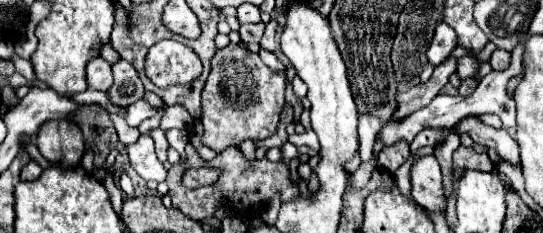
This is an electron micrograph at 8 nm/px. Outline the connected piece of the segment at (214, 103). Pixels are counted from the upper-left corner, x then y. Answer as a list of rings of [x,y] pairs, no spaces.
[[[246,42],[240,44],[228,44],[226,48],[220,48],[216,56],[212,58],[212,70],[208,76],[208,84],[204,86],[202,96],[202,144],[212,148],[214,152],[222,152],[228,146],[240,146],[242,140],[264,140],[272,136],[278,128],[280,114],[284,108],[284,84],[286,76],[284,72],[270,70],[258,54],[248,50]]]

